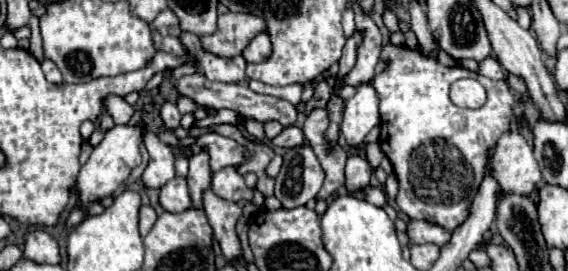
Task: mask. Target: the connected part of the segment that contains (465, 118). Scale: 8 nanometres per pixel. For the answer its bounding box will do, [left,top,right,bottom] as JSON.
[370,43,514,231]

